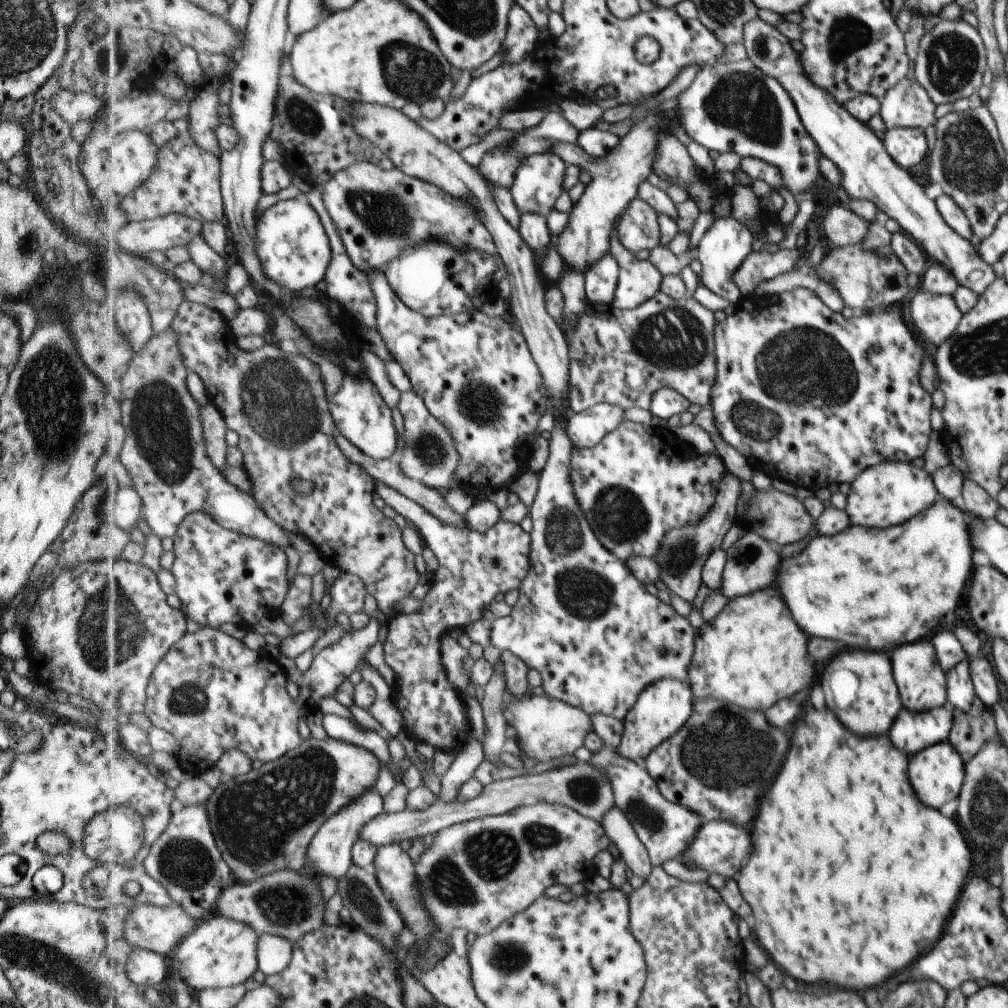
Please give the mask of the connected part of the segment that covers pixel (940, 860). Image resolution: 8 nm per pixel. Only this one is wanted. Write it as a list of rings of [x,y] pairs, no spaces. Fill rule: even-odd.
[[[803,706],[799,718],[797,718],[797,738],[795,738],[795,750],[787,756],[785,768],[779,770],[779,776],[775,778],[775,784],[771,784],[771,800],[763,800],[757,822],[755,822],[755,856],[751,856],[749,862],[745,862],[740,876],[736,882],[744,900],[752,909],[751,926],[756,932],[756,938],[761,946],[769,954],[770,960],[789,976],[793,976],[799,982],[811,984],[811,982],[827,982],[849,990],[865,990],[879,986],[885,982],[893,972],[903,970],[909,966],[921,952],[929,950],[937,938],[943,932],[945,920],[953,910],[953,904],[957,902],[959,890],[965,882],[967,870],[969,870],[969,848],[959,832],[959,828],[953,824],[953,820],[943,818],[937,810],[931,810],[923,806],[909,782],[907,782],[908,757],[903,756],[899,749],[891,746],[888,736],[855,736],[847,732],[829,710],[815,710],[811,706]]]

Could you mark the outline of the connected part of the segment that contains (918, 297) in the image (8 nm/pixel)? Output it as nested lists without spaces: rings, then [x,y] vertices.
[[[921,290],[915,291],[906,309],[919,336],[936,347],[953,334],[962,318],[952,295],[937,296]]]

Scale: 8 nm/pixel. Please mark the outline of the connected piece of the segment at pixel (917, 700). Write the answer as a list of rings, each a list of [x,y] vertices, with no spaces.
[[[914,642],[903,644],[895,648],[895,652],[891,652],[891,662],[888,662],[888,666],[893,671],[902,708],[912,713],[934,710],[945,705],[947,700],[945,698],[946,678],[943,678],[942,667],[933,649],[933,646],[929,646],[927,642]]]

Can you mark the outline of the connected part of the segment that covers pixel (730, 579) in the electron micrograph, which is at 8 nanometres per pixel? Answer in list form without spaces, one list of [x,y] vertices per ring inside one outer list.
[[[745,532],[743,538],[729,550],[728,563],[724,572],[723,588],[719,593],[728,597],[731,602],[759,589],[771,587],[776,582],[781,556],[772,549],[771,543],[758,532]]]

